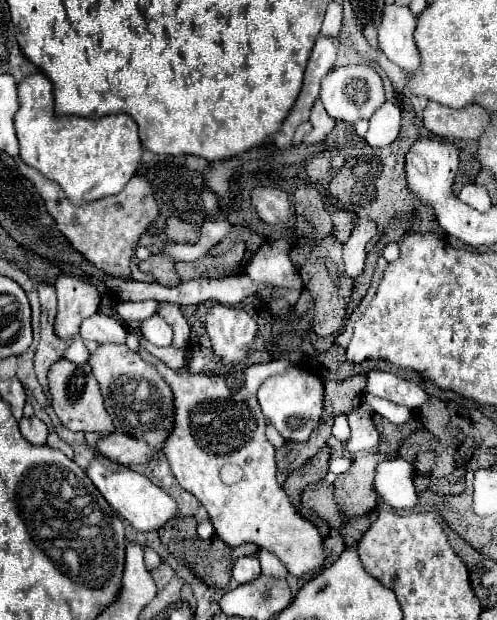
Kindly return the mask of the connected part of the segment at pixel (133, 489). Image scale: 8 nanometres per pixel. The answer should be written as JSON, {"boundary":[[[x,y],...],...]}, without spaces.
{"boundary":[[[97,454],[91,460],[91,464],[87,468],[87,476],[95,484],[95,488],[103,494],[103,498],[109,502],[109,506],[113,510],[117,510],[125,520],[129,520],[131,526],[135,526],[141,532],[159,530],[171,518],[177,516],[177,504],[165,490],[151,484],[143,474],[139,474],[139,472],[135,472],[123,464],[117,464],[117,462],[113,462],[101,454]]]}

